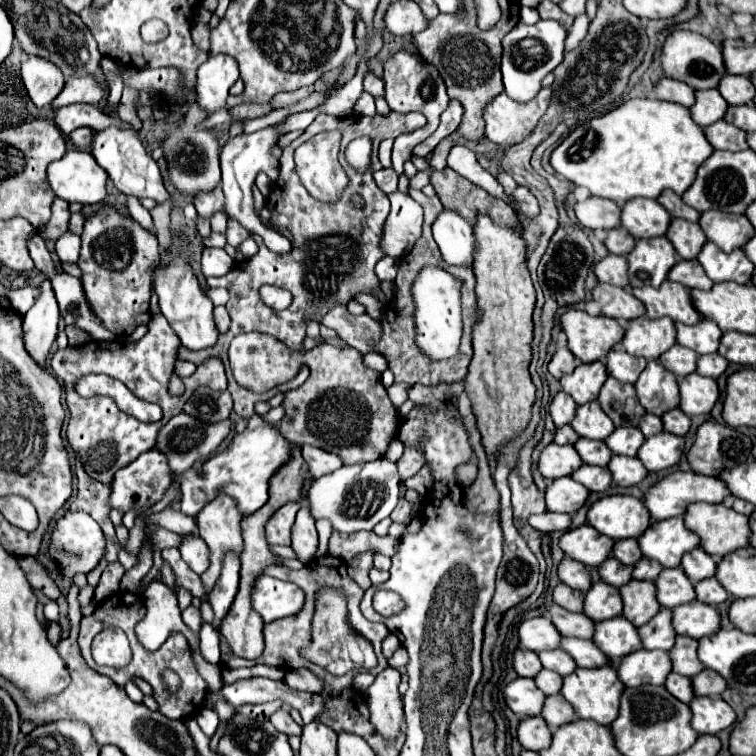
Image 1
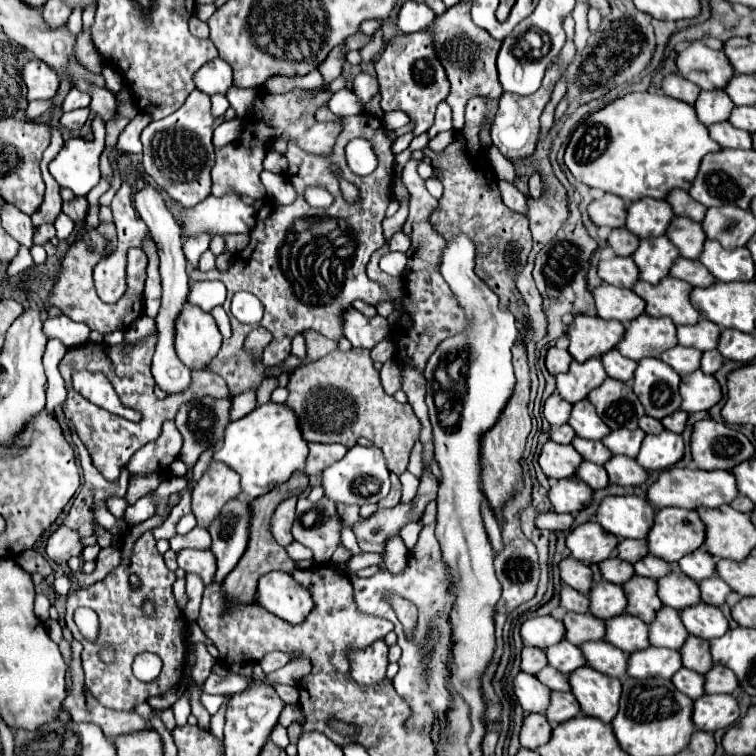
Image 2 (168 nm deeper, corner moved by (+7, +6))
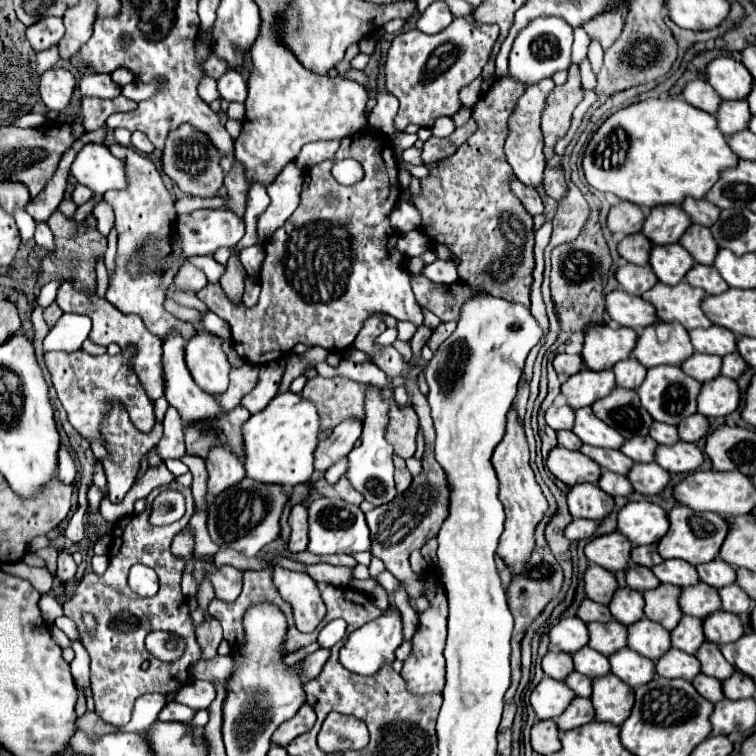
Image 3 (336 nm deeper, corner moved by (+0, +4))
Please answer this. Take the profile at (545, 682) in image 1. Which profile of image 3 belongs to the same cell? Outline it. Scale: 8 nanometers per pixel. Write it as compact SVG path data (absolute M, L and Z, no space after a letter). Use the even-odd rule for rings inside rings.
M571 672L567 678L565 678L565 684L577 694L577 696L591 696L591 678L583 676L583 674L577 674L577 672Z

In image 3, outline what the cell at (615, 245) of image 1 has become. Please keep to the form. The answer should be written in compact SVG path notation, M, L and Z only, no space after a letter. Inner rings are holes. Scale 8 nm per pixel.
M629 234L619 242L619 254L631 264L647 264L653 244L643 234Z

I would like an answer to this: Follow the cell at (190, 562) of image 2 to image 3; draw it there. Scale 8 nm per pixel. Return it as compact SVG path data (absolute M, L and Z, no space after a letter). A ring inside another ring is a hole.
M219 566L209 570L205 576L211 580L217 598L233 602L241 594L241 570L233 566Z

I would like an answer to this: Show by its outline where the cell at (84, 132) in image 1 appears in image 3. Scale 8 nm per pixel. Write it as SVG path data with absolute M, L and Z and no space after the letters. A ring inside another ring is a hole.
M117 96L111 100L101 98L83 98L81 114L83 114L83 128L85 130L99 130L105 126L105 120L113 112L131 112L137 108L137 102L127 100L125 96Z

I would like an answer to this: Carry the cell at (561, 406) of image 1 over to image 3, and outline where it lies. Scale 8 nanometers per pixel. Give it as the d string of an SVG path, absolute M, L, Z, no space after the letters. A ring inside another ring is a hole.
M553 404L545 412L545 420L553 430L571 430L573 422L575 422L575 410L571 406L567 406L567 404L563 404L563 406Z

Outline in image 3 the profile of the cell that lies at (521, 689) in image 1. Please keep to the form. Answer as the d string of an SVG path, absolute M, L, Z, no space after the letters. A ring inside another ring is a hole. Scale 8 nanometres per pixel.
M545 676L531 692L531 706L541 720L545 720L545 718L555 720L563 714L565 706L569 706L573 696L575 696L573 690L569 690L569 686L565 686L565 682L551 680Z

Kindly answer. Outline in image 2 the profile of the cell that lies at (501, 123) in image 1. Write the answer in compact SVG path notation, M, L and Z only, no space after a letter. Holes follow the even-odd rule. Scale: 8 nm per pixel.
M556 59L552 68L546 72L542 86L530 94L530 96L514 96L510 92L504 92L500 98L500 106L492 124L492 144L502 152L504 158L508 160L526 160L532 156L536 142L538 142L538 132L540 132L540 114L544 106L550 102L556 78L559 78L559 61Z

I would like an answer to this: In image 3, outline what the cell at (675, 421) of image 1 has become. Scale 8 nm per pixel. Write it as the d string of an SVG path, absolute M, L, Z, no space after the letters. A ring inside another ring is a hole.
M693 414L689 418L683 418L677 424L679 430L679 438L685 442L697 442L699 438L703 438L709 432L709 420L701 414Z

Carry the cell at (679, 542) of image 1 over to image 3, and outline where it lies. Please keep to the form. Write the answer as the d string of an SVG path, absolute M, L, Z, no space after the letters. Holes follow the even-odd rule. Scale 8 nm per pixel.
M675 506L669 512L669 522L671 522L671 528L665 534L665 538L661 538L661 542L659 542L661 558L679 558L679 560L685 560L693 566L703 564L703 562L711 562L717 558L719 548L727 536L727 522L719 514L695 512L685 506Z

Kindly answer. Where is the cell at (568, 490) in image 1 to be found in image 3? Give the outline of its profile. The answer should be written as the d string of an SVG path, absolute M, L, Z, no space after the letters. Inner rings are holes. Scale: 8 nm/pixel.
M585 482L569 488L567 506L573 518L589 518L599 522L613 510L613 498L597 484Z

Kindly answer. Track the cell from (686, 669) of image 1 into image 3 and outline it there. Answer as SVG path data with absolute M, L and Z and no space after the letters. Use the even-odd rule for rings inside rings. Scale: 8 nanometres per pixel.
M703 642L695 656L701 662L701 672L707 676L713 676L717 680L725 680L735 672L733 666L723 658L719 646L713 642Z

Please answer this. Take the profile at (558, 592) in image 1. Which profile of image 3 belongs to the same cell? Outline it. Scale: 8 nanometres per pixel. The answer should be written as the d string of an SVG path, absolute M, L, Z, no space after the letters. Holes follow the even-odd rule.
M585 598L577 610L577 616L583 620L583 622L609 622L613 616L609 612L607 606L599 604L599 602L593 602L589 598Z

